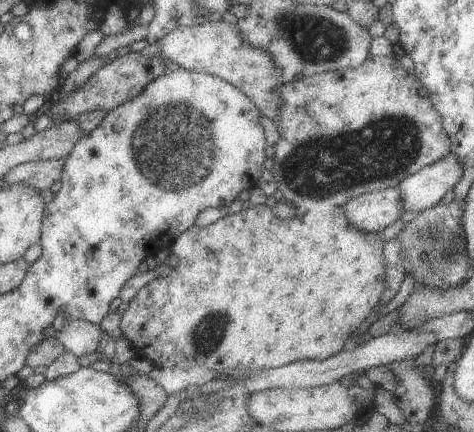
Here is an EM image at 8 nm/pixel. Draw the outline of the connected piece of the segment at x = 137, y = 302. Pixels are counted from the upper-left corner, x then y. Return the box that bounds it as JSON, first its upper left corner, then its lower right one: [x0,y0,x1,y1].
[120,203,388,372]

